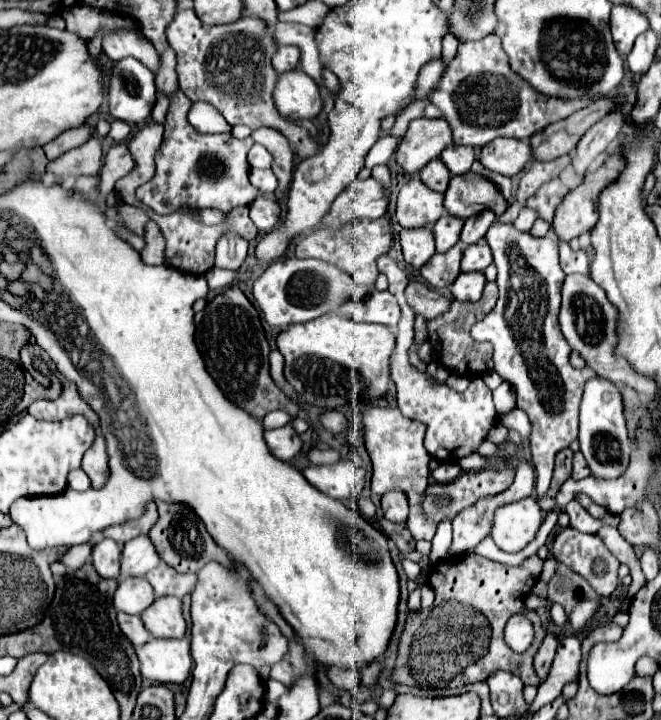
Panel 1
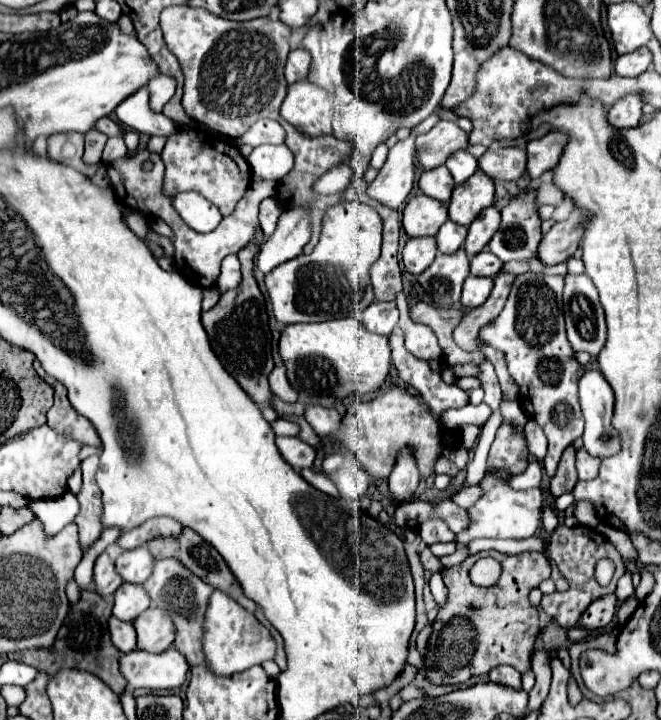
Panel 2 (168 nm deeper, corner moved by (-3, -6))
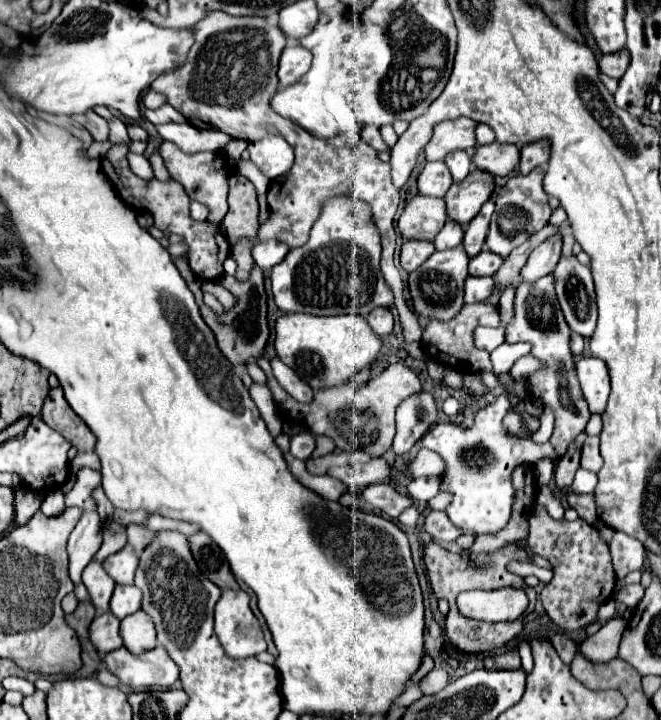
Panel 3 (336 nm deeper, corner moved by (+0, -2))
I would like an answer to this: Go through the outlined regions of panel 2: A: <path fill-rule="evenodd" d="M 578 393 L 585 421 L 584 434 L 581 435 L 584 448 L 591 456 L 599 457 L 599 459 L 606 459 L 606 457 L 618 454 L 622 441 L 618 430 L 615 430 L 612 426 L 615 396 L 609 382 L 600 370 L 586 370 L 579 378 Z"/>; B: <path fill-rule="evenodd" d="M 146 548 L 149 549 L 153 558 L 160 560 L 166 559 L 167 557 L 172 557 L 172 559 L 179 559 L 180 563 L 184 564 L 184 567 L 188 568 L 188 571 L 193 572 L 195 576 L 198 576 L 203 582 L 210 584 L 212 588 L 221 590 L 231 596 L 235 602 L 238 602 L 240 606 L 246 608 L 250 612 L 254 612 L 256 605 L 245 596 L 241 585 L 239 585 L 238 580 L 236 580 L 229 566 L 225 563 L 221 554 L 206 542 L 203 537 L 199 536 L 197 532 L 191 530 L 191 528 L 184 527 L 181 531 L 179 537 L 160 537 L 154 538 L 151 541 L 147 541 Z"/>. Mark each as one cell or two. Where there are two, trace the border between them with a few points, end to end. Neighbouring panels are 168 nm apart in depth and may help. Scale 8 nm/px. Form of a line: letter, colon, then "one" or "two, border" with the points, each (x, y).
A: one
B: one

